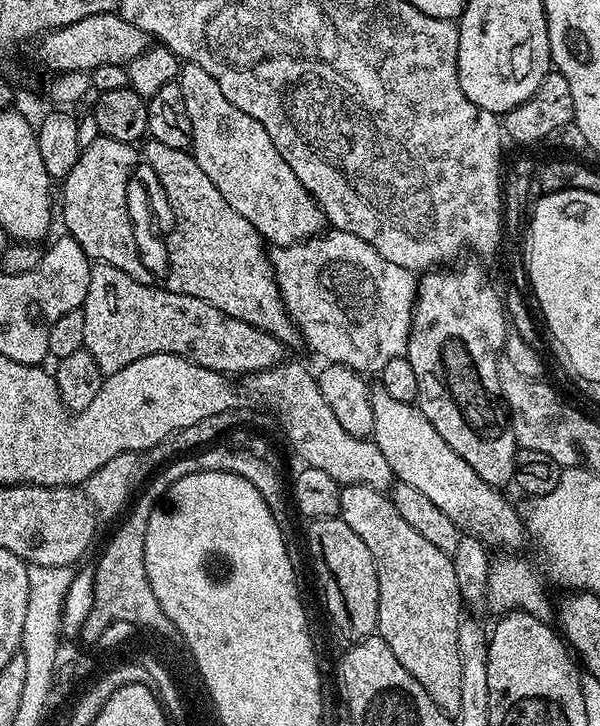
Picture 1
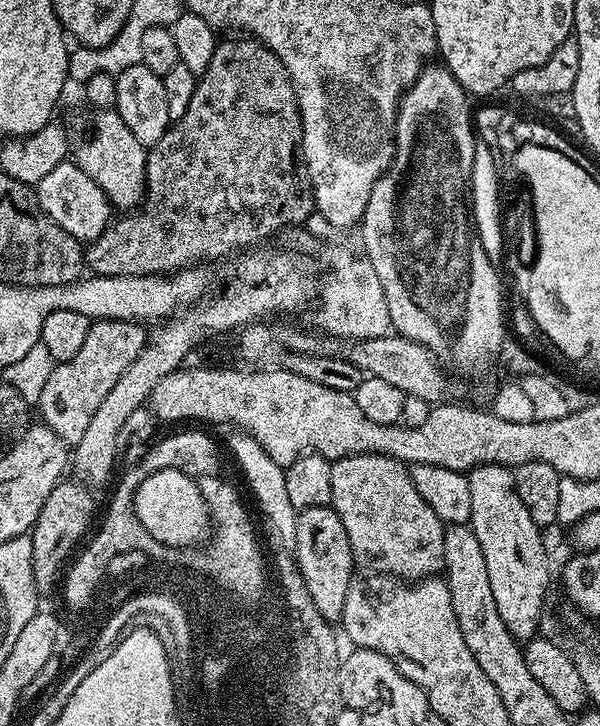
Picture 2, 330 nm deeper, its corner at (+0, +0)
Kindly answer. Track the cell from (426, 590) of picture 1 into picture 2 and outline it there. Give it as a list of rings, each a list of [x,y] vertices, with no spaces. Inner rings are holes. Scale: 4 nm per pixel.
[[[373,452],[347,456],[335,461],[330,474],[332,502],[330,507],[342,518],[346,526],[346,538],[350,538],[352,558],[372,574],[394,576],[404,582],[415,582],[435,577],[444,566],[444,521],[426,506],[422,494],[412,481],[412,473],[400,461]]]

